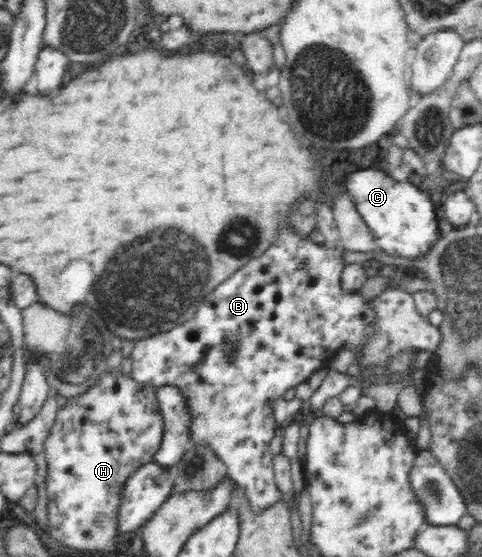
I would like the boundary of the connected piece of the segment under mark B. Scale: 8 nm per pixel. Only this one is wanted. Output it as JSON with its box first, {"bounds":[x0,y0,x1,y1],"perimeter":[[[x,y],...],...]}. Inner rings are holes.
{"bounds":[130,202,373,508],"perimeter":[[[321,202],[320,206],[318,206],[318,212],[315,212],[315,218],[317,221],[316,228],[322,233],[322,237],[325,239],[324,243],[312,241],[312,238],[302,238],[298,232],[294,232],[290,228],[288,215],[282,212],[280,217],[277,218],[277,236],[274,237],[273,244],[268,246],[267,250],[264,250],[260,256],[248,260],[240,270],[233,272],[228,277],[228,280],[225,280],[210,294],[207,294],[195,310],[193,316],[186,322],[176,325],[174,329],[168,332],[159,332],[147,339],[136,341],[130,355],[132,358],[130,375],[136,381],[137,386],[152,387],[154,391],[162,387],[172,387],[177,394],[180,394],[181,400],[184,402],[184,408],[189,414],[190,446],[194,448],[210,448],[215,453],[217,459],[225,465],[228,478],[240,485],[240,489],[243,490],[244,494],[247,494],[248,500],[251,501],[252,507],[255,508],[265,508],[266,505],[281,501],[283,497],[283,494],[281,494],[281,491],[275,484],[270,442],[280,432],[277,424],[293,422],[298,419],[298,412],[303,401],[297,397],[294,397],[292,400],[286,400],[282,396],[290,388],[306,383],[312,374],[322,369],[324,361],[338,353],[341,349],[350,349],[354,353],[356,350],[360,350],[361,342],[364,341],[364,328],[373,320],[373,314],[369,312],[368,301],[364,300],[360,292],[344,293],[340,289],[340,276],[346,264],[343,260],[344,248],[339,245],[341,239],[331,204]],[[225,347],[230,348],[228,353],[223,350]]]}

